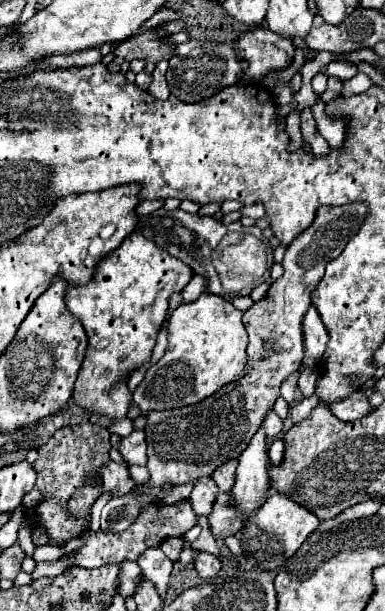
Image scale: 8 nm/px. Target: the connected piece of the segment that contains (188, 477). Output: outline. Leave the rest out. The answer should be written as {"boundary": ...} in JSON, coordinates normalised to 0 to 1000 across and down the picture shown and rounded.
{"boundary":[[[940,329],[919,336],[831,339],[810,368],[748,401],[732,427],[738,450],[701,466],[701,476],[686,493],[660,496],[660,502],[634,512],[649,561],[639,614],[623,624],[577,633],[566,643],[545,646],[514,663],[488,663],[442,673],[390,673],[379,679],[379,764],[390,771],[390,787],[379,794],[358,794],[348,807],[286,817],[270,827],[270,869],[312,872],[332,866],[369,830],[410,823],[405,810],[416,807],[431,787],[442,787],[447,794],[514,787],[530,777],[551,777],[566,761],[623,748],[623,741],[644,732],[655,712],[681,696],[686,682],[706,673],[732,624],[753,610],[784,604],[784,522],[795,506],[805,502],[805,483],[826,470],[842,450],[842,437],[862,424],[873,424],[894,411],[909,388],[930,381],[940,362],[951,358],[951,349],[956,342],[951,336],[940,336]]]}

